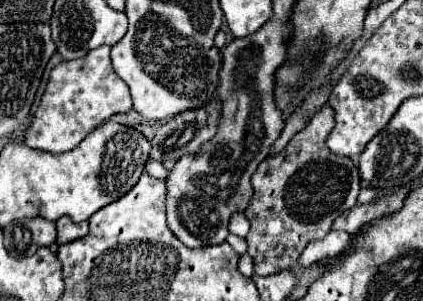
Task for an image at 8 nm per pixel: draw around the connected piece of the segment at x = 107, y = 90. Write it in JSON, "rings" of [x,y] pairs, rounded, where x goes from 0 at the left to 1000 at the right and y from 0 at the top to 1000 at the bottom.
{"rings":[[[234,153],[196,193],[149,199],[121,233],[97,346],[59,432],[54,472],[83,498],[144,512],[177,492],[229,412],[253,405],[267,379],[305,372],[310,359],[305,286],[267,233],[262,159]]]}

